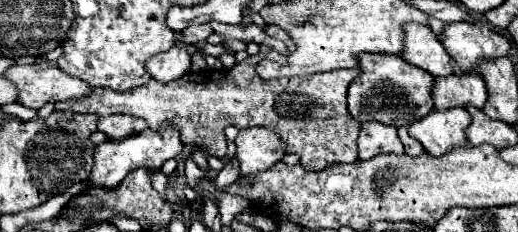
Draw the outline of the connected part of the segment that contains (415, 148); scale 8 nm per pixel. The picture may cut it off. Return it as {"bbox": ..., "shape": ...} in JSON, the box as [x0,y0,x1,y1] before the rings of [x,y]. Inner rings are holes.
{"bbox":[399,127,425,155],"shape":[[[401,127],[399,129],[399,139],[401,139],[401,143],[405,145],[405,153],[407,155],[423,155],[425,153],[425,149],[421,147],[421,143],[417,143],[417,139],[413,139],[411,135],[409,135],[409,131],[407,131],[407,127]]]}

